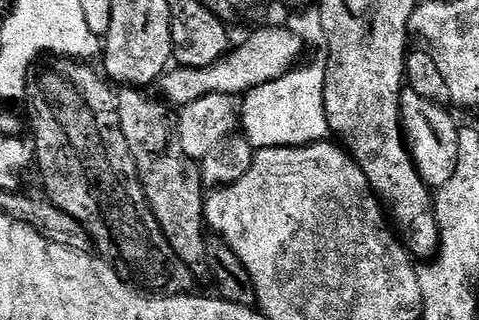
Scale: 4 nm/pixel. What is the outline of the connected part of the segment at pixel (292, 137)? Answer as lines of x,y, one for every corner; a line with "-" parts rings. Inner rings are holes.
302,65
293,70
289,70
286,75
280,76
276,80
271,80
270,83
262,84
262,86
260,87
252,88
250,92
243,94
240,103
240,123
242,126
243,134
245,135
245,137
248,138
251,146
254,149
262,150
262,149
274,149
278,146
290,146
292,148
303,148
305,145
315,144
316,135
320,133
320,131
318,131
318,123
320,123
320,121
316,121
316,117
314,117
314,113
318,113
318,109
314,109
314,107
312,107
312,99
318,99
318,97
312,97
312,93
314,93
314,91
318,93
318,89
324,89
324,87
316,87
316,89
314,89
314,81
312,81
312,73
310,73
310,70
308,70
306,65

